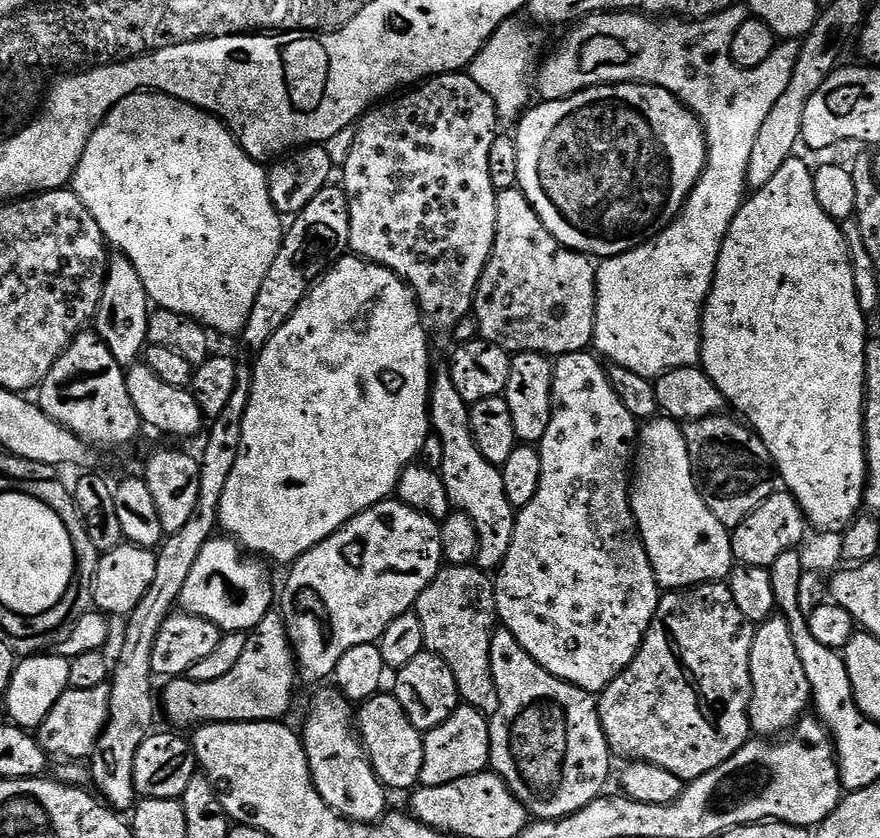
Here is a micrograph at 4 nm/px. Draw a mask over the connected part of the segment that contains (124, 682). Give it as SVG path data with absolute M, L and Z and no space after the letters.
M237 363L234 394L230 394L226 410L211 417L210 427L207 429L208 441L204 444L204 453L199 453L198 456L198 506L194 506L194 515L188 519L186 526L182 526L182 530L165 535L156 552L154 582L150 582L150 590L146 590L142 602L138 602L136 609L126 617L129 628L124 632L120 661L117 664L115 662L110 672L108 724L104 727L104 732L98 738L96 748L90 757L91 783L94 788L96 784L95 791L116 810L131 809L138 800L134 786L134 758L138 754L138 746L142 746L142 742L153 731L152 723L156 720L156 712L158 716L158 696L157 693L156 696L152 693L152 647L162 622L172 615L177 607L182 586L186 586L186 577L190 575L198 554L202 554L202 546L206 546L206 542L213 539L217 531L222 490L226 490L226 481L234 471L234 462L238 462L238 450L242 447L242 418L246 418L246 406L250 402L253 371L251 363Z

